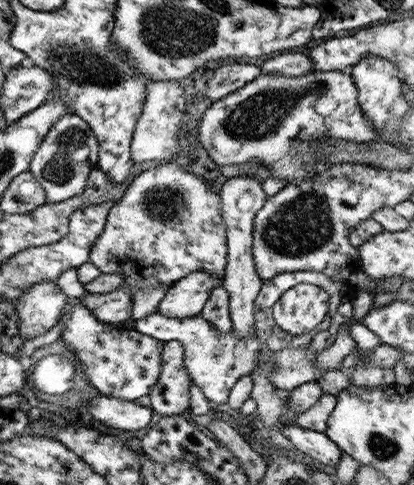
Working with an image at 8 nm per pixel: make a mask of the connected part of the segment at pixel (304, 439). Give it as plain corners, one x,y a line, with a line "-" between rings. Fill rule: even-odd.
297,424
281,426
282,435
298,449
301,455
336,469
341,449
325,433
304,429

